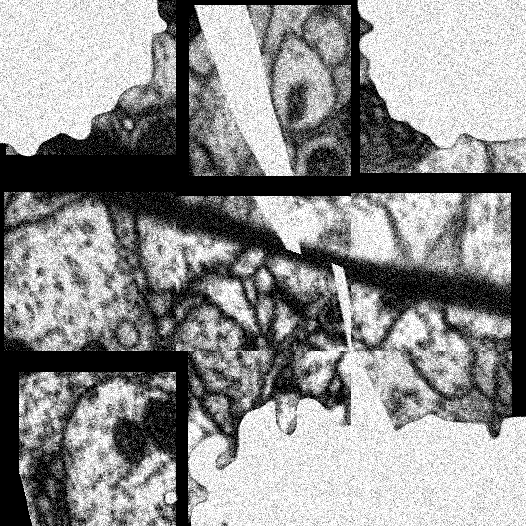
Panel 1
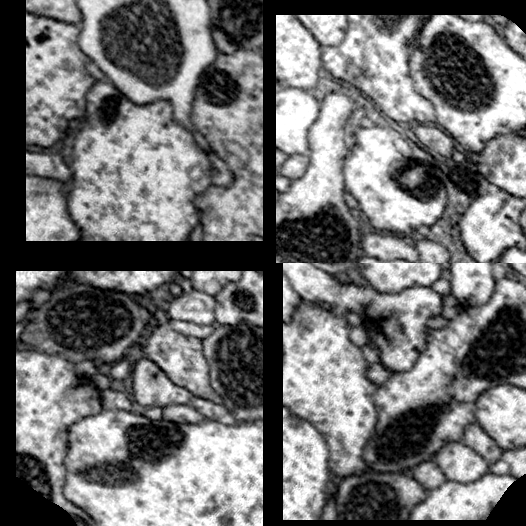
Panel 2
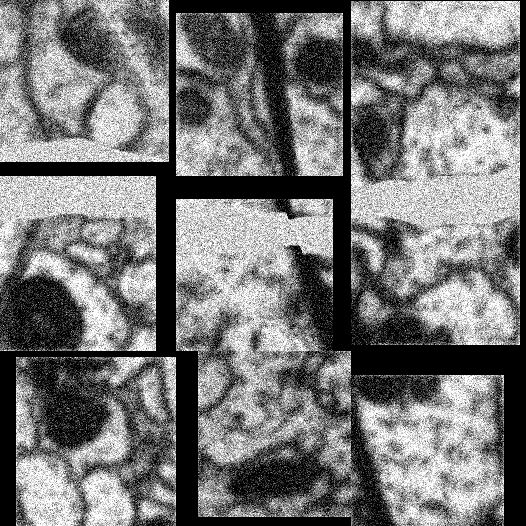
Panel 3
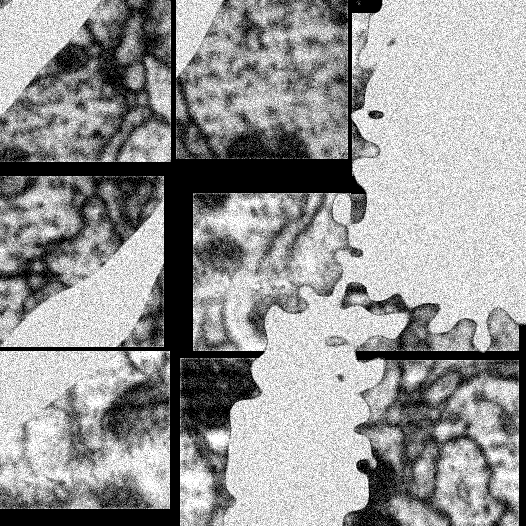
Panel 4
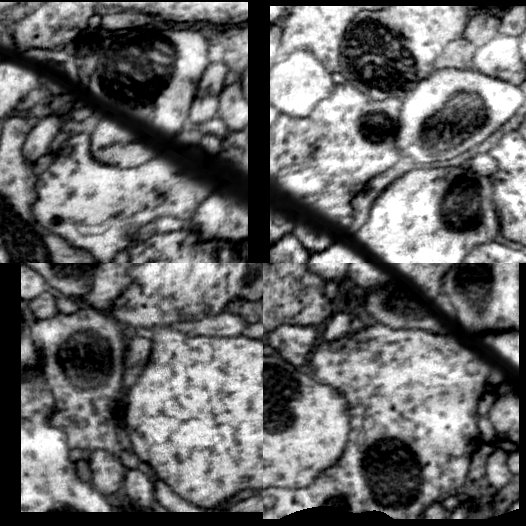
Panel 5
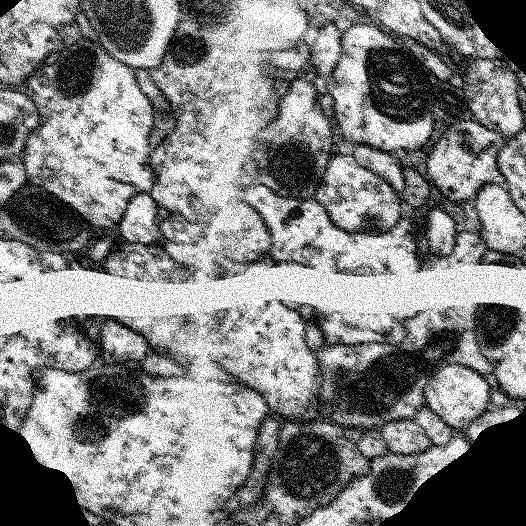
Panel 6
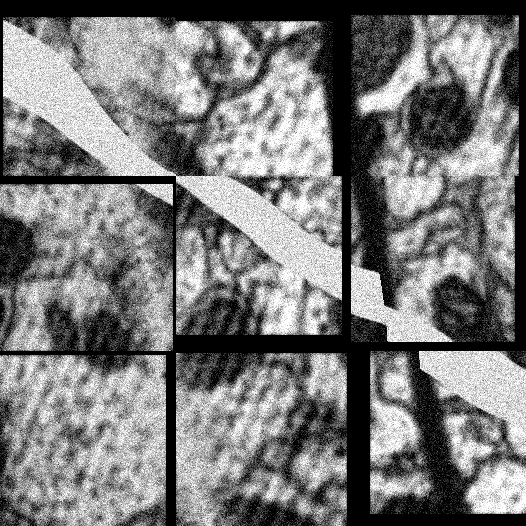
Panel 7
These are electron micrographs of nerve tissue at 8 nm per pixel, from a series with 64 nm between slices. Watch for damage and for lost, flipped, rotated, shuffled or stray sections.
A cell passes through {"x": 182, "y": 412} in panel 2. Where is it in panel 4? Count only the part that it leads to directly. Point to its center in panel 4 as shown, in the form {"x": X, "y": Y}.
{"x": 194, "y": 141}

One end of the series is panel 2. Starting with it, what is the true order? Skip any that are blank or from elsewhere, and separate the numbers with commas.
2, 7, 6, 5, 3, 4, 1

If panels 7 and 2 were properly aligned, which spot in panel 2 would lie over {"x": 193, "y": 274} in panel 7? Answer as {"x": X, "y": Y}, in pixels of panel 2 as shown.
{"x": 190, "y": 351}

